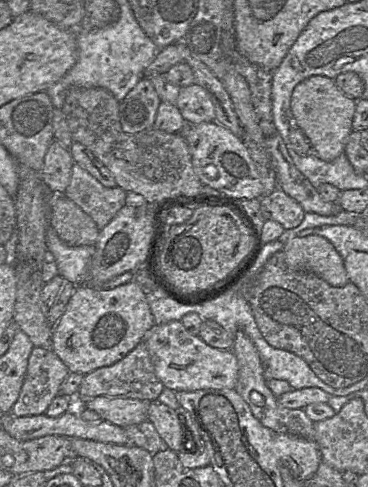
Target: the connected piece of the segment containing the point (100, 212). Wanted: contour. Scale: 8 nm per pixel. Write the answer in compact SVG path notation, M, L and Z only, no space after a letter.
M74 162L65 197L78 205L102 230L126 205L127 192L119 186L108 188Z

